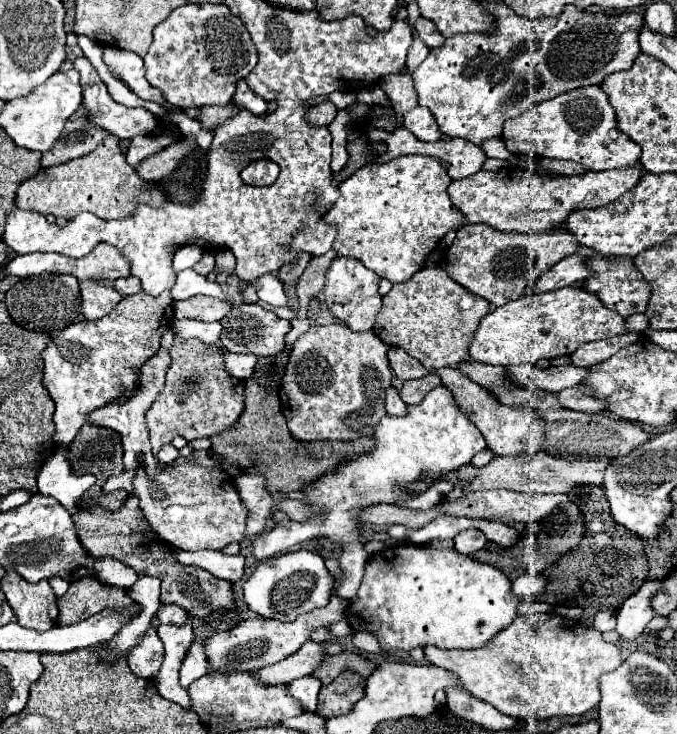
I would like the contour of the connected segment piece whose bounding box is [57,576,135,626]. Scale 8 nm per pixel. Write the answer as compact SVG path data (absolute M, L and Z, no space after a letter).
M93 576L75 580L75 582L71 582L67 594L57 598L57 606L59 606L57 624L59 626L75 624L105 608L109 608L109 610L129 608L135 602L127 594L129 592L125 588L115 588L115 586L103 584Z

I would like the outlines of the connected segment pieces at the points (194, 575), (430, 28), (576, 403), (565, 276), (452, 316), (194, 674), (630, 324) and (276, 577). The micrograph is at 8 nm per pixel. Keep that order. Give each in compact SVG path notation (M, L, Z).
M129 494L127 502L111 512L105 508L91 508L81 510L73 516L73 522L77 526L77 536L81 546L87 550L91 558L115 558L119 562L125 562L127 566L133 564L135 570L141 570L147 576L159 576L161 578L161 602L171 602L181 606L189 612L189 616L209 622L215 620L219 614L237 614L239 608L233 600L233 584L219 580L211 576L209 572L193 566L181 566L165 548L163 540L149 530L149 524L137 506L137 496Z
M419 18L417 22L415 22L415 32L419 34L419 38L429 46L429 48L437 48L437 46L441 46L443 44L443 36L441 36L441 32L433 26L433 22L431 20L427 20L427 18Z
M581 384L557 392L557 400L563 408L575 410L575 412L585 412L585 414L597 414L605 408L605 404L601 400L595 400L591 396L591 390Z
M571 254L557 262L551 270L543 272L541 278L537 278L537 282L529 288L529 292L553 292L569 284L581 282L583 278L587 278L587 274L589 270L585 268L585 258L579 254Z
M437 264L425 266L409 282L395 284L383 298L383 308L375 318L375 334L389 346L403 348L425 368L457 366L469 358L469 344L479 320L489 312L489 302L471 294Z
M195 638L179 670L179 684L185 690L187 686L191 686L191 682L195 682L195 678L201 678L203 674L207 674L207 658L203 654L203 642L205 638Z
M633 314L627 318L627 328L633 330L633 332L645 332L649 330L649 322L647 322L647 316L645 314Z
M295 550L259 562L255 572L243 584L243 590L245 590L247 606L257 616L291 622L299 614L327 606L327 602L333 596L333 584L335 580L325 568L325 562L319 554L313 554L309 550Z

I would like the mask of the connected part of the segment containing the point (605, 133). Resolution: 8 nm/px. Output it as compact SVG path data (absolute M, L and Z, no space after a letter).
M599 86L575 88L537 104L533 110L507 120L501 138L513 155L571 160L593 172L637 166L641 158L641 146L617 128L615 110Z

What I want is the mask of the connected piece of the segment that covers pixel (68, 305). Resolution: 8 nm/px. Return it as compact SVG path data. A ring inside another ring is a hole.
M39 274L39 276L21 278L7 292L5 304L11 318L27 330L35 330L35 332L63 330L65 326L79 320L79 314L81 314L79 282L75 276L69 276L69 274Z

